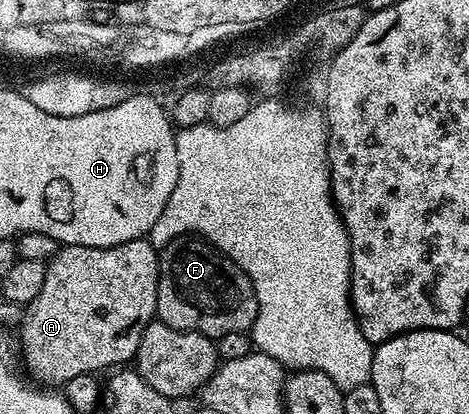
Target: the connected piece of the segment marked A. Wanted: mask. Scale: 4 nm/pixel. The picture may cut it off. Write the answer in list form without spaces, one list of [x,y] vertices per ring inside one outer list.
[[[150,240],[130,241],[108,249],[63,245],[46,262],[46,266],[45,284],[37,299],[30,301],[22,310],[23,322],[17,332],[17,345],[26,372],[40,386],[63,387],[69,379],[95,373],[102,365],[123,367],[134,362],[145,327],[149,327],[149,323],[157,317],[159,253],[151,246]]]

